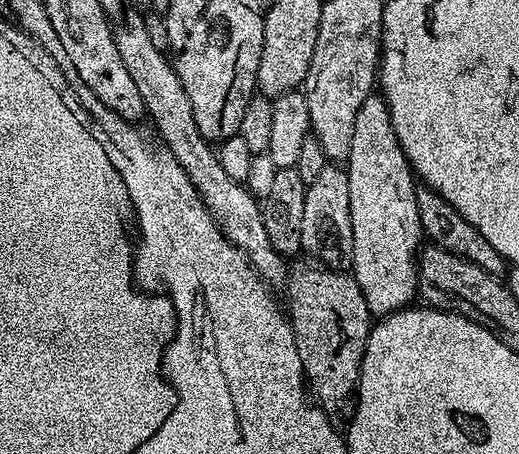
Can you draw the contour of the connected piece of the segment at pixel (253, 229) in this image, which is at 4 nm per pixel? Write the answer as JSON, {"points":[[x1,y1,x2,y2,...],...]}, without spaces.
{"points":[[132,16,121,28,117,27,115,29,114,35,118,46,118,54,122,54,122,63,126,66,130,78,134,78,134,86,138,86,138,94,142,94,147,119,149,121,152,119,157,134,168,143,168,148,172,151,169,152,171,159,176,160,178,166,182,166,182,170,186,170,186,174,198,190,202,202,209,208,212,217,216,219,217,224,223,230,224,237,231,240,247,256,253,268,264,277,265,281,273,282,272,280,280,279,280,281,283,281,286,276,286,268,284,272,286,260,285,257,277,254,274,246,270,246,270,238,266,234,266,226,264,225,261,201,255,198,241,181,230,178,230,174,226,174,226,170,222,170,219,155,214,151,213,145,202,138,202,134,198,130,198,122,194,122,194,110,190,106,190,98,186,98,186,90,182,86,178,74,172,68,171,59,150,42,145,21,141,17]]}

